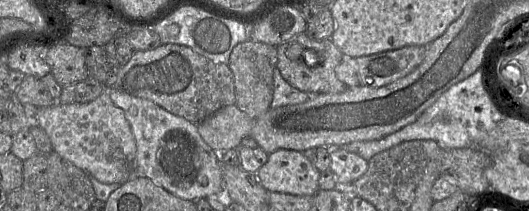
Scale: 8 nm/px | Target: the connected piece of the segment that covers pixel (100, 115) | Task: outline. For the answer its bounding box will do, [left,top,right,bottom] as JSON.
[35,90,136,184]

